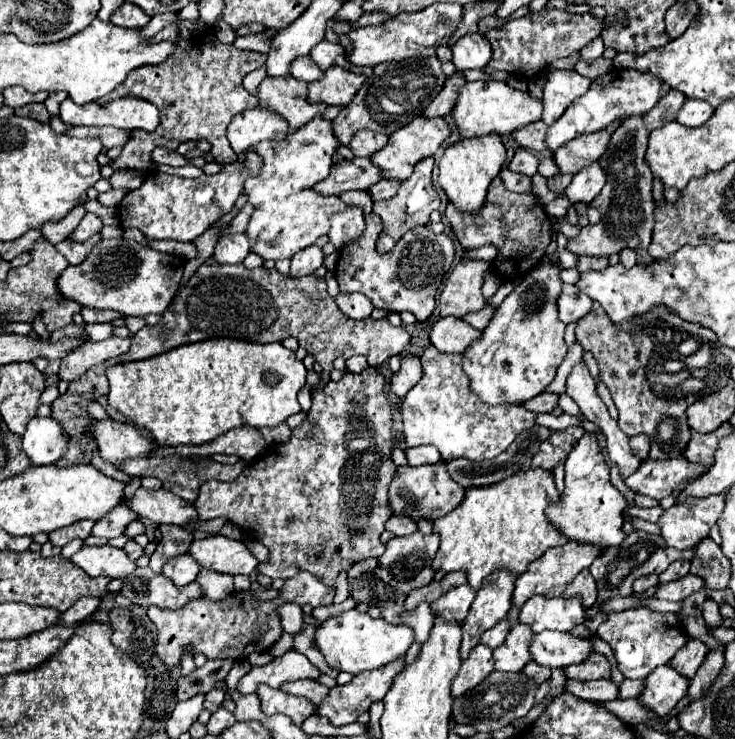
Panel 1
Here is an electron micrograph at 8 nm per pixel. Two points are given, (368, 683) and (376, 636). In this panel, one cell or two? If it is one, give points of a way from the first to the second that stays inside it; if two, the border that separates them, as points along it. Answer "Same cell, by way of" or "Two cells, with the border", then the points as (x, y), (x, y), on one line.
Two cells, with the border (355, 677), (360, 676), (362, 673), (372, 672), (373, 670), (381, 669), (381, 666), (389, 665), (391, 662), (398, 661), (402, 657), (404, 657)

